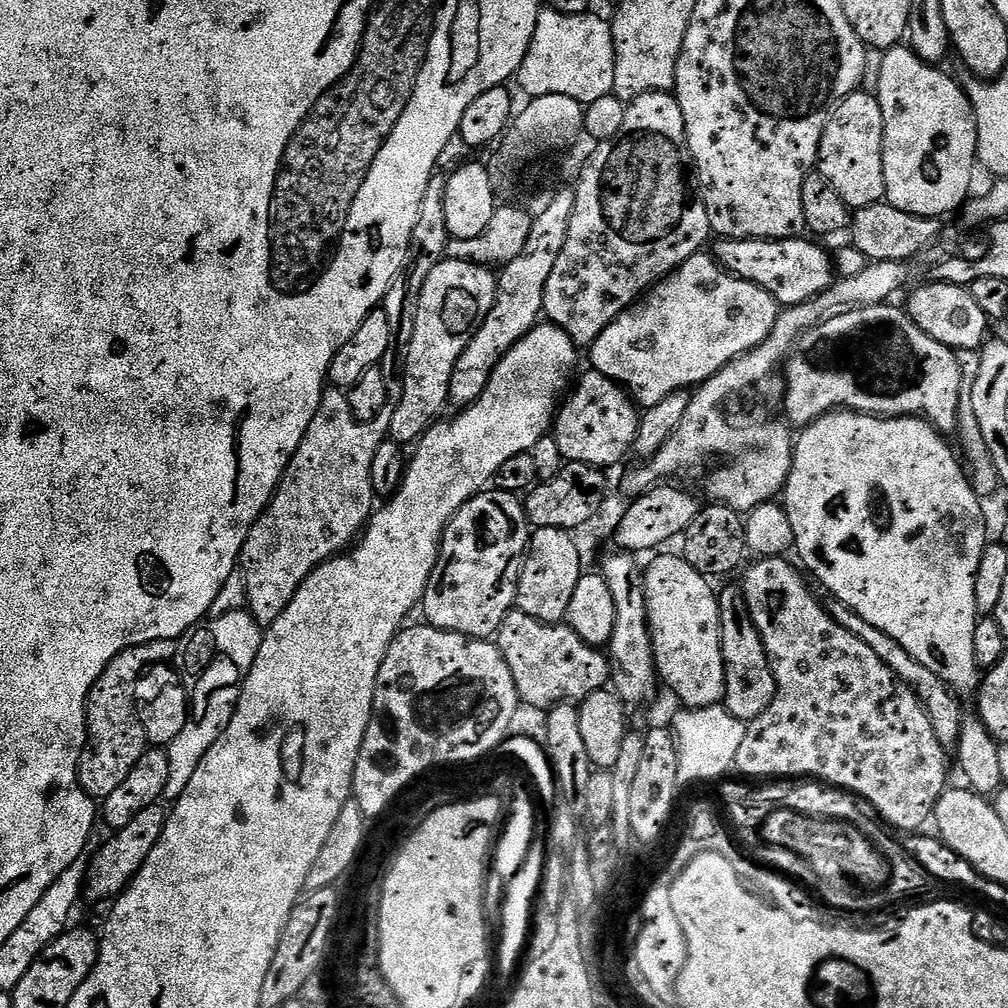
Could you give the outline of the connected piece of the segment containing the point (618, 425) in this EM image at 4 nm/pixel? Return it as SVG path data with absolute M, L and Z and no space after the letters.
M588 370L574 388L575 384L571 389L572 397L570 392L554 420L558 450L562 450L565 461L608 470L611 464L618 463L624 455L632 452L641 409L621 385L595 370Z

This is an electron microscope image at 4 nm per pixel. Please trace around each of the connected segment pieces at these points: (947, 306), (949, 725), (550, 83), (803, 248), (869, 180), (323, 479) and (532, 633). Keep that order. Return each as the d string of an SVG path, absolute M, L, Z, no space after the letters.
M931 283L913 290L906 303L908 315L926 334L950 349L979 349L989 335L990 321L978 302L974 302L971 291L959 284Z
M832 598L829 601L827 601L826 607L828 613L834 618L834 622L838 622L838 626L850 630L850 634L862 638L862 642L866 642L866 646L870 646L870 650L874 650L874 654L878 654L878 658L882 658L882 662L886 662L886 666L890 666L890 670L894 670L894 674L903 684L909 684L916 691L916 696L922 702L922 706L930 718L930 724L934 726L934 734L938 734L938 740L942 742L942 746L946 750L955 749L956 743L960 741L962 722L966 715L965 709L960 709L960 704L956 701L959 700L957 693L944 684L942 678L938 678L938 674L926 670L926 666L922 666L922 662L918 662L918 658L910 658L910 654L906 654L906 650L902 650L902 646L898 646L898 642L894 642L894 638L890 638L886 634L882 634L882 630L870 626L870 622L866 622L866 618L862 618L862 614L850 610L850 606L846 606L841 600Z
M544 6L538 14L526 58L522 58L518 81L525 97L566 94L566 98L574 98L586 106L612 95L615 65L611 23L591 14L571 16Z
M717 239L714 255L723 268L732 275L748 280L766 290L776 303L789 308L814 299L834 283L834 260L824 253L823 243L815 239L791 240L729 240Z
M871 91L852 92L837 106L820 143L818 171L842 194L849 209L879 204L884 195L884 123L882 106Z
M389 379L389 403L382 406L382 414L378 414L378 418L370 422L354 418L348 405L348 397L343 391L325 391L322 402L314 414L314 422L310 422L294 458L284 471L280 485L272 494L268 507L248 531L244 551L240 553L238 564L242 572L244 568L244 588L248 591L246 608L261 626L275 622L282 614L282 610L290 606L290 598L294 598L304 579L320 564L325 564L333 556L341 555L363 533L368 521L371 520L374 511L371 466L375 451L389 439L390 422L394 418L396 405L400 403L403 389L403 379Z
M513 610L502 618L502 626L494 637L496 649L502 654L506 666L510 666L510 674L514 678L514 686L520 695L521 705L529 704L532 708L547 710L555 704L565 702L579 702L590 698L590 694L601 691L609 683L612 668L608 665L608 657L601 649L590 646L574 634L567 623L543 624L538 618L530 618L530 614L522 614L519 610Z

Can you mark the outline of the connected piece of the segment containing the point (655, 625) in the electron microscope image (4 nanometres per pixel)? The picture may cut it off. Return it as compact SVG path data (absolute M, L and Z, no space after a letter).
M657 555L652 565L644 568L644 589L648 629L652 635L652 649L659 679L681 700L685 709L714 708L724 699L724 659L720 641L720 602L713 581L699 573L683 555Z

